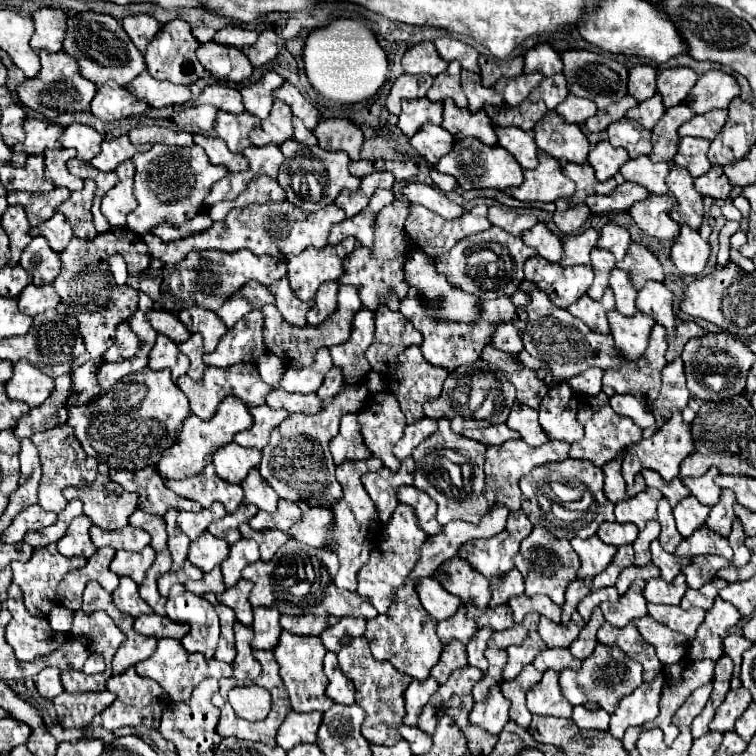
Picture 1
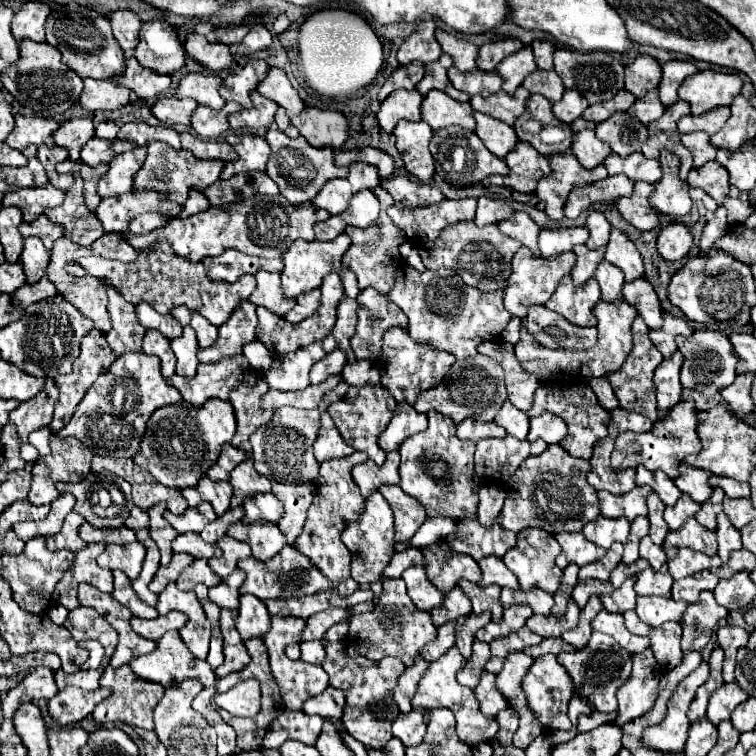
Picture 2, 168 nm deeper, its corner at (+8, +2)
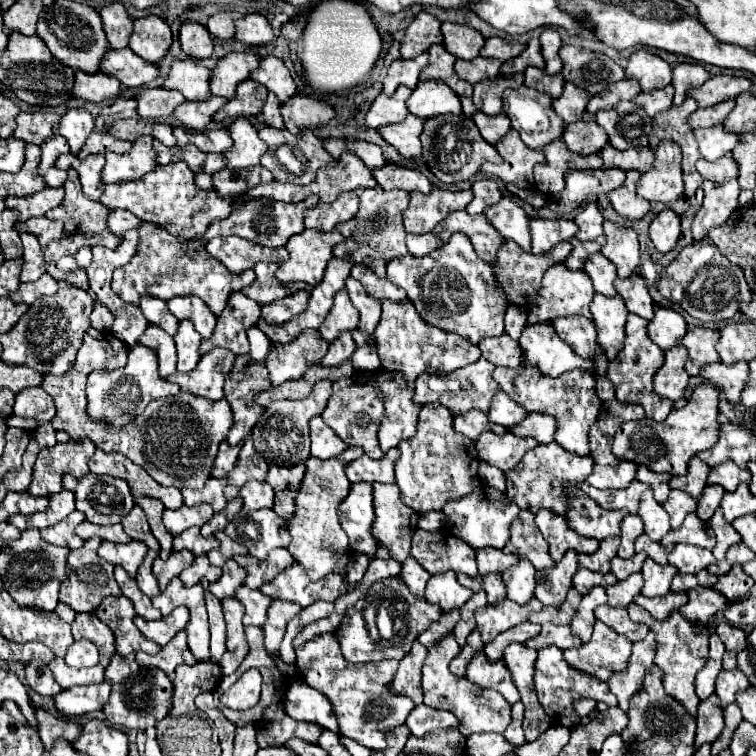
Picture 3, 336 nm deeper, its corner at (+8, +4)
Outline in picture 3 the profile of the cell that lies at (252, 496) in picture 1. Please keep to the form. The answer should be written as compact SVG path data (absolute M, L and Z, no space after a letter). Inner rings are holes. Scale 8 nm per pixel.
M247 436L243 440L243 448L241 448L241 454L237 458L235 472L237 472L237 476L229 478L227 488L225 488L225 498L227 500L233 500L239 494L239 490L245 482L267 478L267 464L263 462L263 458L259 458L259 454L257 454L257 450L251 442L251 436Z

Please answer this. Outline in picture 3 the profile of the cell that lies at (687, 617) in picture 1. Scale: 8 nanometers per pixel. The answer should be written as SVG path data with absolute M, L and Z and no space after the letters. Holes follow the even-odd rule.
M667 594L667 596L659 596L659 598L643 598L643 596L637 596L635 602L637 604L643 604L657 620L663 620L667 618L673 610L681 608L687 600L687 594Z

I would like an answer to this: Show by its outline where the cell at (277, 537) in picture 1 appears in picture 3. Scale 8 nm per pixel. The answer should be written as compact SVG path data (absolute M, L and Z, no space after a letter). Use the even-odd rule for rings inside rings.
M241 510L227 524L225 534L241 542L251 556L263 560L275 548L287 548L291 536L287 534L287 524L273 510L255 510L247 514Z

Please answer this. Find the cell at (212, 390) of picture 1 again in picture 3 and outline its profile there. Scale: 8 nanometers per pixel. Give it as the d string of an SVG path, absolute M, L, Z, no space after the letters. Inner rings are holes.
M211 350L201 356L195 370L189 374L171 374L169 380L177 382L181 390L191 392L195 396L203 396L209 400L223 398L223 382L235 362L235 354L231 350Z

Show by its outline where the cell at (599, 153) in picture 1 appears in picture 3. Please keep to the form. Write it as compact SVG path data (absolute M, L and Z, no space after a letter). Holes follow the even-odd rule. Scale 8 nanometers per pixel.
M579 120L565 126L563 142L571 152L589 156L589 154L597 154L607 144L607 134L601 130L597 122Z

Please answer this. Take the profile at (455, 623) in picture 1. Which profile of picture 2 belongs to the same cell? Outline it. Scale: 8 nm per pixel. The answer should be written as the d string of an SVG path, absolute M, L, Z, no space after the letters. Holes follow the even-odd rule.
M453 588L445 596L443 604L439 608L431 610L431 618L433 618L435 626L443 626L449 620L457 620L459 616L469 616L469 614L471 614L471 602L459 588Z

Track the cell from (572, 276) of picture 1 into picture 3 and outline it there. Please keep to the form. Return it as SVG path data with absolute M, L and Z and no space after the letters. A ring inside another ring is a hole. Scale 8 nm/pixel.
M505 240L491 266L493 266L495 280L501 284L501 288L507 294L507 302L511 302L519 308L525 308L527 302L533 302L537 296L537 290L541 286L541 278L547 272L547 268L551 268L557 262L563 262L569 256L569 252L571 252L569 242L559 242L559 246L555 246L555 250L549 250L547 254L531 254L531 252L525 252L519 244Z

